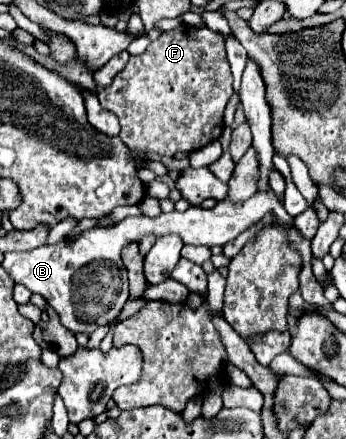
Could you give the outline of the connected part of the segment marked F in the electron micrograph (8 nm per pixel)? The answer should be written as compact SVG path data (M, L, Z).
M179 24L177 28L163 32L153 40L147 50L135 58L129 58L127 66L115 76L109 88L97 92L101 106L113 112L121 122L121 140L147 154L175 156L177 152L193 152L205 144L217 140L223 132L223 110L233 94L231 70L225 56L225 38L209 28L193 28Z

